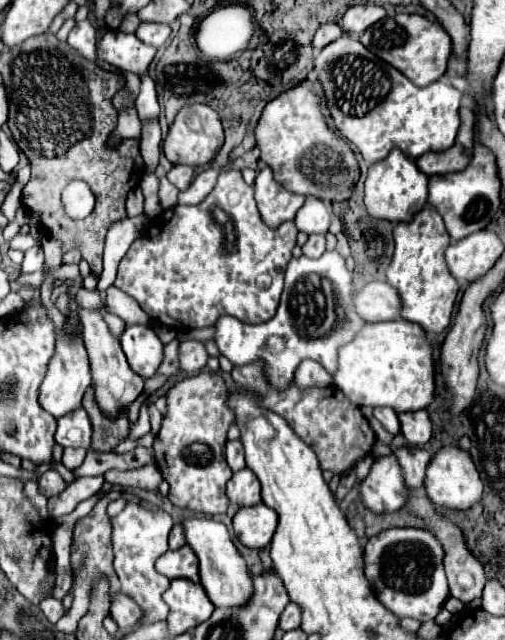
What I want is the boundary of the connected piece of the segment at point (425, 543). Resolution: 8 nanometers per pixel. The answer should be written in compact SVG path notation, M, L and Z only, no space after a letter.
M388 529L368 539L364 549L366 577L378 591L380 601L398 617L432 621L444 607L448 593L444 573L444 553L434 535L426 529Z

